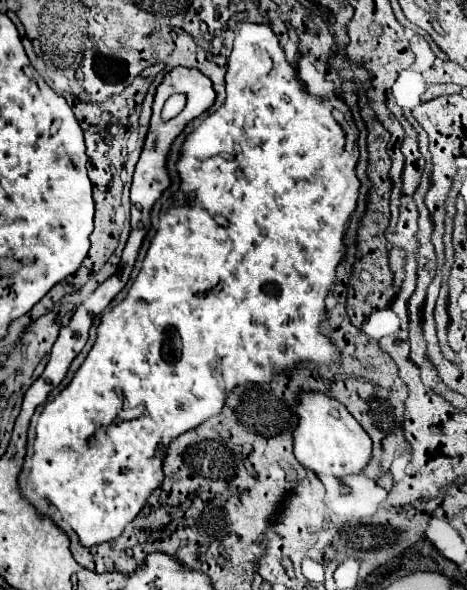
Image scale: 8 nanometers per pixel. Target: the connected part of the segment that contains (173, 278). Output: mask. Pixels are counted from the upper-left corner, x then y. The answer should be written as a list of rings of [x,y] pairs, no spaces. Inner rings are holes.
[[[245,22],[233,42],[233,52],[227,60],[225,86],[227,86],[227,98],[223,106],[217,108],[213,114],[205,116],[181,146],[179,162],[175,164],[179,172],[179,190],[175,192],[171,206],[163,210],[159,216],[159,228],[151,240],[139,276],[129,288],[127,298],[103,314],[101,324],[97,326],[95,344],[85,362],[75,372],[69,386],[55,400],[45,404],[37,420],[37,438],[33,444],[35,454],[33,454],[29,484],[41,498],[49,500],[59,510],[61,518],[77,532],[85,548],[93,548],[103,542],[113,542],[123,534],[125,526],[133,522],[135,516],[141,512],[141,508],[147,504],[151,492],[161,486],[163,458],[167,456],[169,444],[183,432],[189,432],[197,428],[201,422],[219,416],[229,392],[233,392],[235,386],[249,382],[253,384],[271,382],[279,374],[287,374],[305,362],[313,364],[341,362],[341,350],[325,334],[321,334],[321,322],[325,314],[325,298],[329,296],[331,292],[329,288],[337,280],[337,264],[341,262],[343,256],[345,222],[349,220],[349,216],[357,206],[361,182],[355,174],[355,168],[359,164],[359,152],[347,150],[345,130],[335,120],[333,114],[335,102],[339,102],[339,98],[335,96],[317,98],[309,94],[301,84],[297,70],[287,62],[275,32],[265,24],[253,24],[253,22]],[[135,408],[139,408],[139,416],[133,414]]]

